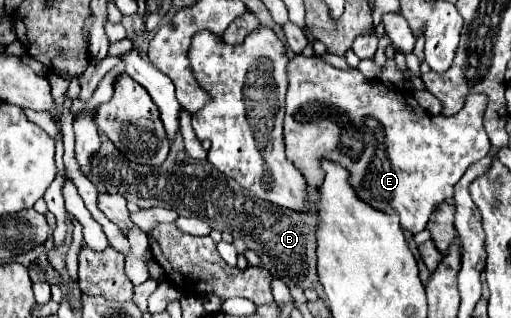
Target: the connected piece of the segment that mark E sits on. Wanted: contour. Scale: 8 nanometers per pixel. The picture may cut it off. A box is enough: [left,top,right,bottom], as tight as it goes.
[283,56,489,234]

